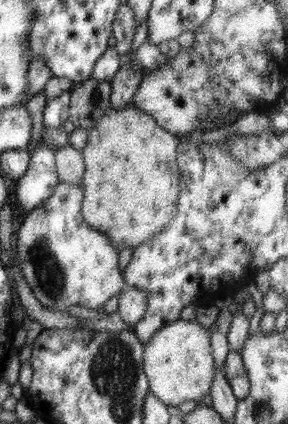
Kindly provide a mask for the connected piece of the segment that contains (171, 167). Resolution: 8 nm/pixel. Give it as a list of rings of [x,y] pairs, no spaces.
[[[130,103],[124,109],[109,106],[98,124],[88,129],[88,141],[82,149],[86,161],[86,173],[79,185],[84,189],[82,214],[90,226],[111,238],[116,249],[138,248],[145,241],[160,233],[178,215],[181,173],[176,165],[178,135],[170,135],[154,117]]]

